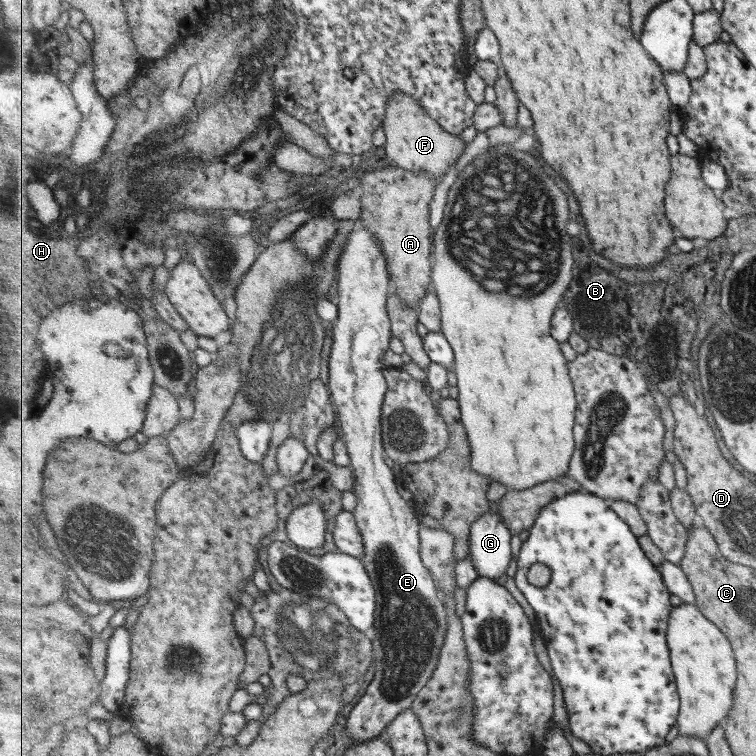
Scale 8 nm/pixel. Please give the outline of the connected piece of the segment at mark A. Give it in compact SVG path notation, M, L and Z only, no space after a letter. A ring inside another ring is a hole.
M388 162L387 167L365 173L361 186L361 217L357 222L369 227L385 251L391 284L406 305L417 307L432 287L434 231L429 222L429 206L435 196L437 178L425 171L411 172Z

